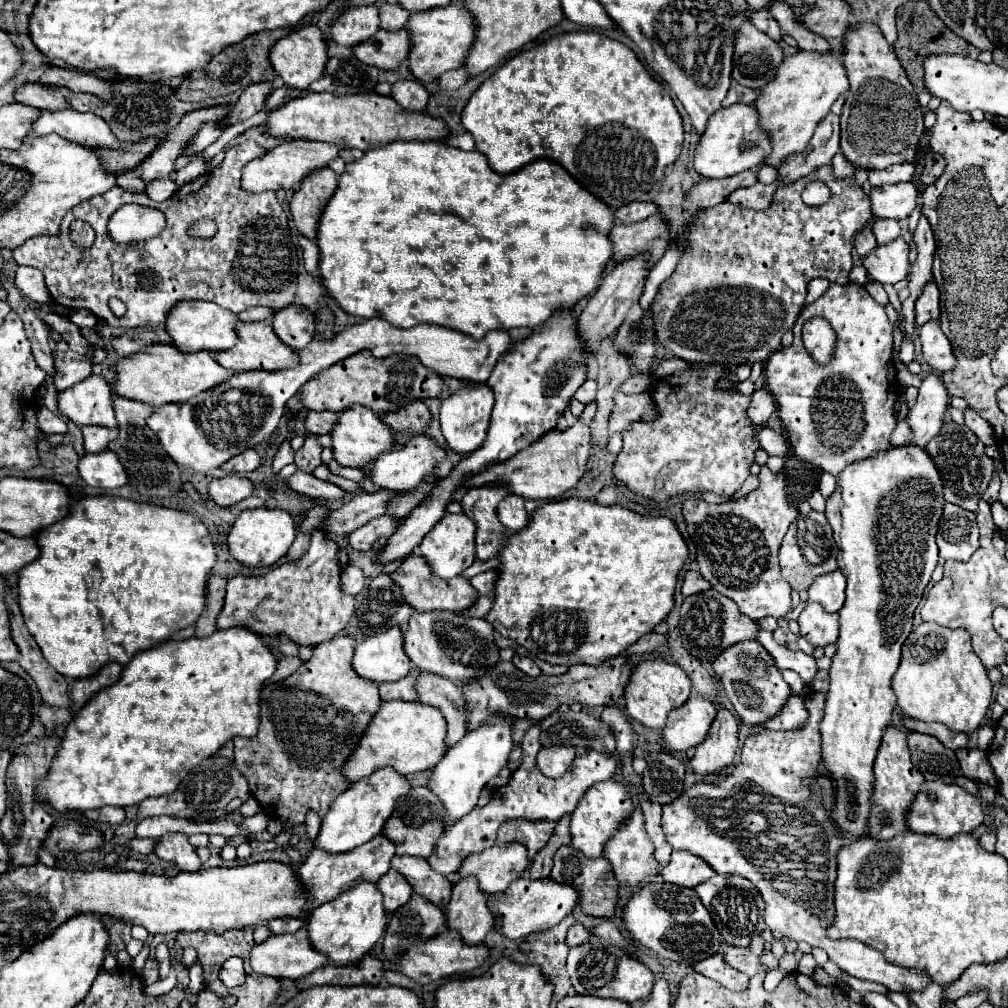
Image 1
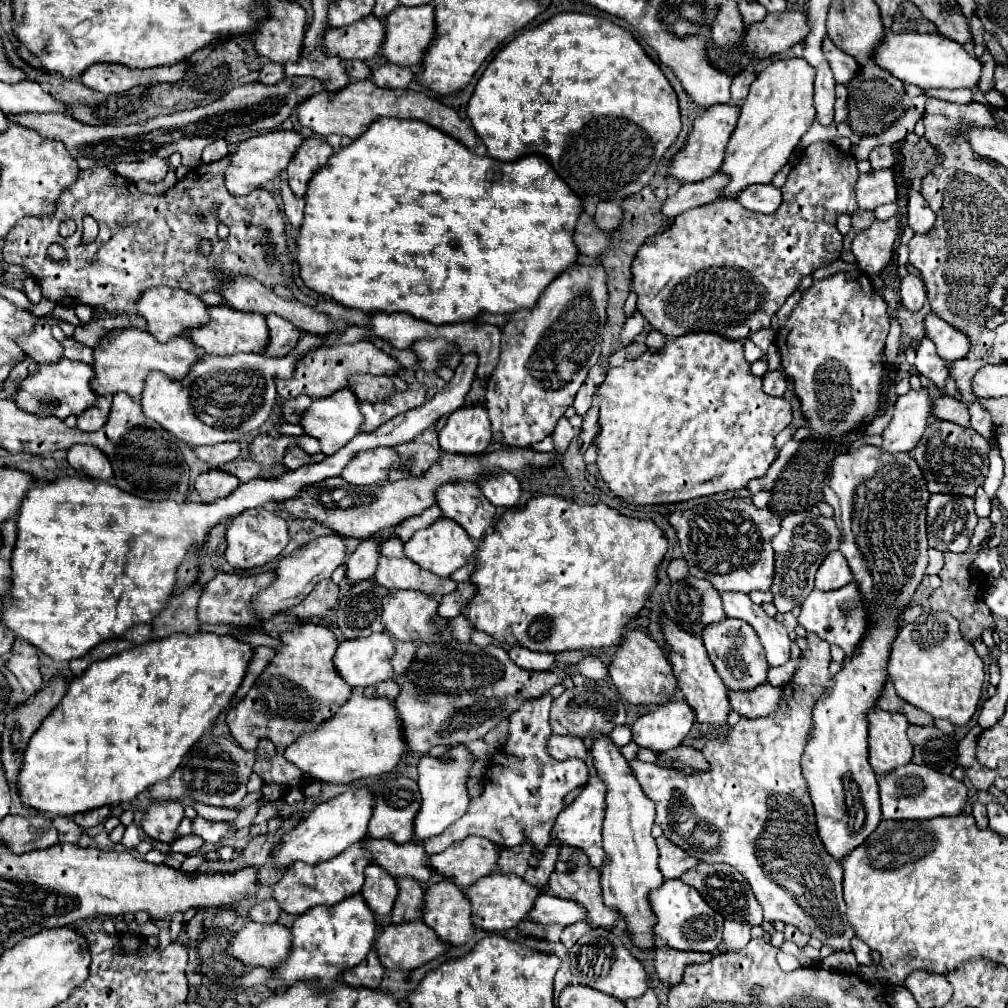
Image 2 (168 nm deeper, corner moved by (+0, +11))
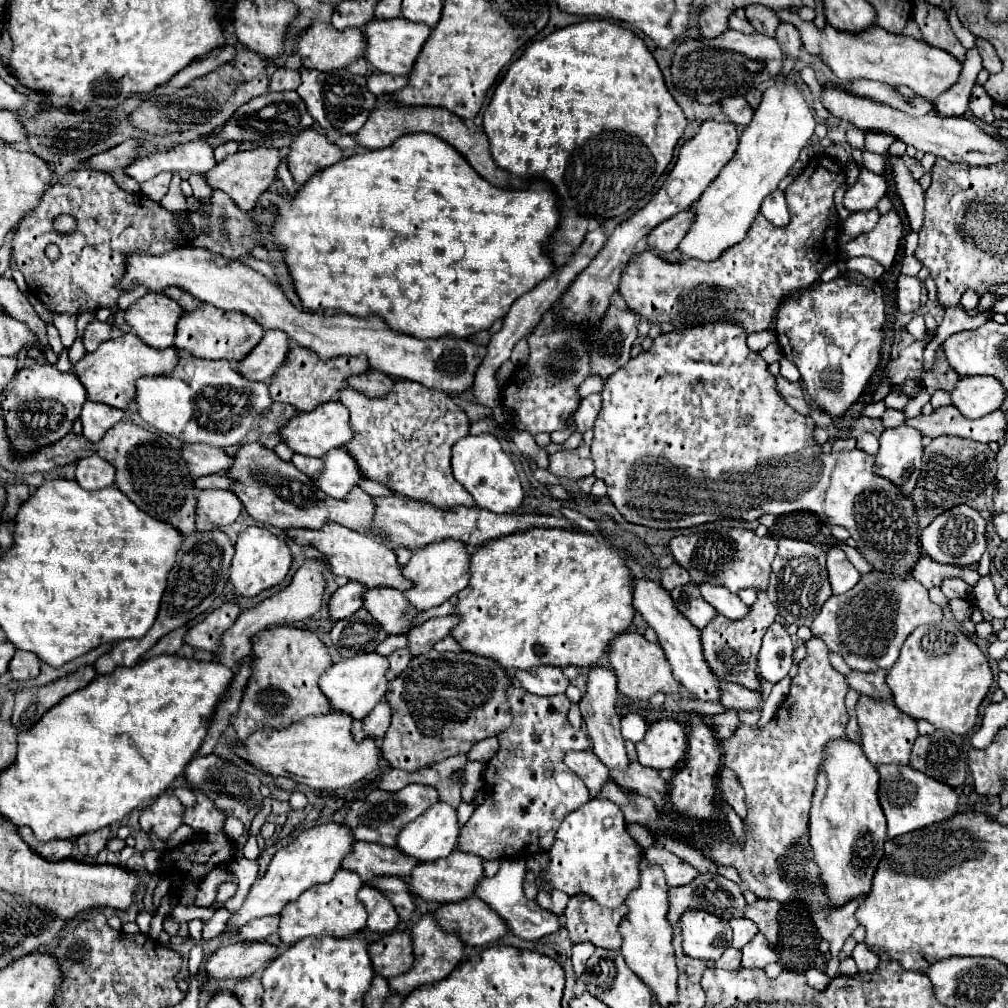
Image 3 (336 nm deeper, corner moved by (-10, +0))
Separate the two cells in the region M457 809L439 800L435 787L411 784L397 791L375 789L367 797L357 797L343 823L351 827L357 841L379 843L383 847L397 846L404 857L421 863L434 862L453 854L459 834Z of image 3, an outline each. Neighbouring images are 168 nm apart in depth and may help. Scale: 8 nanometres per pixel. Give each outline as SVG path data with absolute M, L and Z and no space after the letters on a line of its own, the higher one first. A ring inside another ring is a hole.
M411 784L397 791L377 788L367 797L357 797L351 803L351 808L345 815L343 823L351 827L353 837L357 841L379 843L383 847L394 847L396 846L399 831L402 831L402 828L406 827L413 819L417 819L431 804L436 803L438 800L438 790L428 785Z
M438 800L431 804L422 815L413 819L406 827L399 831L396 840L397 850L404 857L409 857L412 861L421 863L434 862L453 854L457 848L459 834L461 833L458 822L457 809L446 803L444 800Z

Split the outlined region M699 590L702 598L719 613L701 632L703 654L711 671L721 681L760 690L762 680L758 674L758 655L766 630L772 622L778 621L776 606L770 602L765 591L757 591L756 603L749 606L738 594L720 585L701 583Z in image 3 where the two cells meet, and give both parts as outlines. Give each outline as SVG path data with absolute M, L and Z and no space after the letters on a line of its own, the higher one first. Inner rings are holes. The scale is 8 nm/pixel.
M701 583L699 590L702 598L706 599L710 606L715 607L719 615L730 620L739 620L748 616L751 606L743 602L738 594L728 591L726 587L713 583Z
M757 591L757 601L751 605L748 616L739 620L730 620L718 615L701 632L703 654L711 671L721 681L735 683L747 689L760 690L762 680L758 674L758 655L764 634L775 621L778 621L778 612L765 591Z

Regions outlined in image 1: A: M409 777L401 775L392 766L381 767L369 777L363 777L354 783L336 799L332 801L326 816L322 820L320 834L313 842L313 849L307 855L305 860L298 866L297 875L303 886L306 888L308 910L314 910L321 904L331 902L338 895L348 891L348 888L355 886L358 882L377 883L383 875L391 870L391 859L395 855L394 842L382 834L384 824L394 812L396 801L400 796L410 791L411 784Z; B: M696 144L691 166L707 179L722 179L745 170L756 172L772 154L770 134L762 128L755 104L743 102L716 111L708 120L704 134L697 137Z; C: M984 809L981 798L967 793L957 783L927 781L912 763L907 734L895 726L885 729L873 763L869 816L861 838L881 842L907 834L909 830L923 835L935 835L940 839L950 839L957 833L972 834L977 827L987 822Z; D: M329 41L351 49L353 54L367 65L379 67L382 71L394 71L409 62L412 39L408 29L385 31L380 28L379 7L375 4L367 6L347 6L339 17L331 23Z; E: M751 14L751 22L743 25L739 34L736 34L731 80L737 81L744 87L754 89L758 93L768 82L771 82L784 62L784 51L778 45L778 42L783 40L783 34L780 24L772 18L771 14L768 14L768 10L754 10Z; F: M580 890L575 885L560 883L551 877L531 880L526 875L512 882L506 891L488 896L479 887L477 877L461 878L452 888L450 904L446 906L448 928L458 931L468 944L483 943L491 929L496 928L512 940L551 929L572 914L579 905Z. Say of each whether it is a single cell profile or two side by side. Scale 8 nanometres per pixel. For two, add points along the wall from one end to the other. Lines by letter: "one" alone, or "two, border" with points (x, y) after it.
A: two, border (381, 834), (378, 833), (366, 842), (342, 852), (331, 853), (323, 848), (314, 846)
B: one
C: two, border (926, 780), (910, 805), (907, 817), (908, 830)
D: two, border (381, 28), (366, 40), (351, 50)
E: two, border (751, 21), (757, 28), (777, 42)
F: two, border (489, 896), (487, 904), (495, 917), (495, 927)

